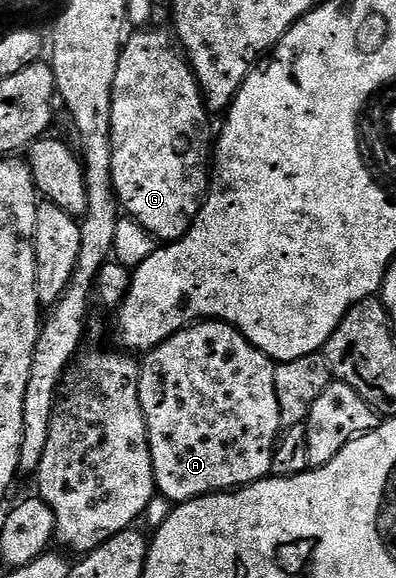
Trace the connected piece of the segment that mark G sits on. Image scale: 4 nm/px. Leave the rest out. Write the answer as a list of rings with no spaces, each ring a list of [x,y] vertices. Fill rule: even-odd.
[[[140,28],[135,31],[136,34],[127,39],[124,45],[120,48],[120,59],[118,60],[118,72],[114,72],[114,88],[112,89],[112,189],[116,191],[116,199],[120,201],[123,213],[129,218],[133,218],[138,224],[142,224],[142,228],[146,228],[146,232],[150,232],[152,237],[159,240],[161,243],[167,244],[176,242],[184,233],[194,224],[194,220],[199,216],[200,210],[204,207],[204,200],[208,196],[208,187],[210,185],[210,159],[214,154],[214,130],[208,127],[208,117],[210,111],[204,104],[204,96],[200,92],[200,86],[196,82],[196,74],[192,71],[191,66],[188,64],[187,58],[183,53],[174,45],[174,38],[171,33],[168,34],[164,30],[156,30],[157,28]]]

